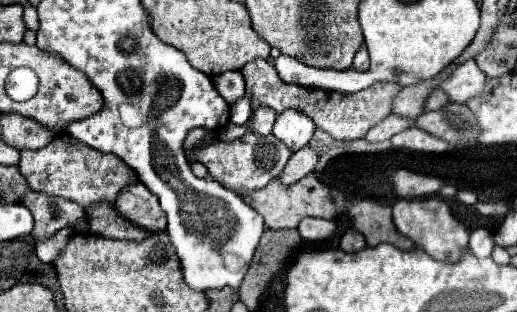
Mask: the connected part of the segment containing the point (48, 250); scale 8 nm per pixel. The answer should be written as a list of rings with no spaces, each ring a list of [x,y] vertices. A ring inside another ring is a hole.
[[[63,228],[55,236],[51,236],[47,242],[37,242],[35,252],[37,252],[39,260],[41,262],[53,262],[55,256],[59,254],[59,248],[63,248],[63,244],[67,244],[67,240],[69,240],[71,234],[73,234],[71,228]]]

